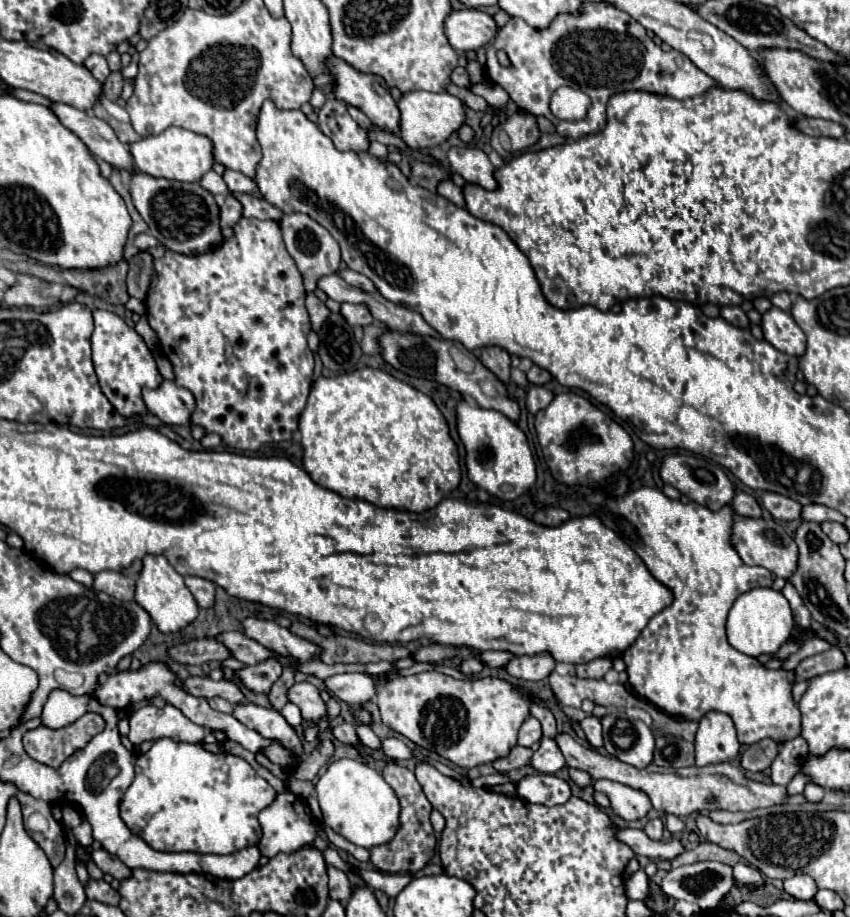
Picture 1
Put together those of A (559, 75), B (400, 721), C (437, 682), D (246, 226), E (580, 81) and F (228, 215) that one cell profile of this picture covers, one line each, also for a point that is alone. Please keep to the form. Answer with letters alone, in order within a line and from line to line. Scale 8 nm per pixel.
A E
B C
D
F

